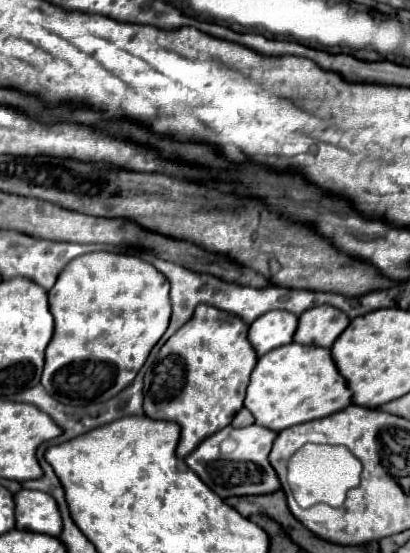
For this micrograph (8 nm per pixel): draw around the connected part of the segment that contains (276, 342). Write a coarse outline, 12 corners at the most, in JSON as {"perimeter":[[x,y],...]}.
{"perimeter":[[264,313],[248,339],[258,357],[290,343],[298,317]]}

